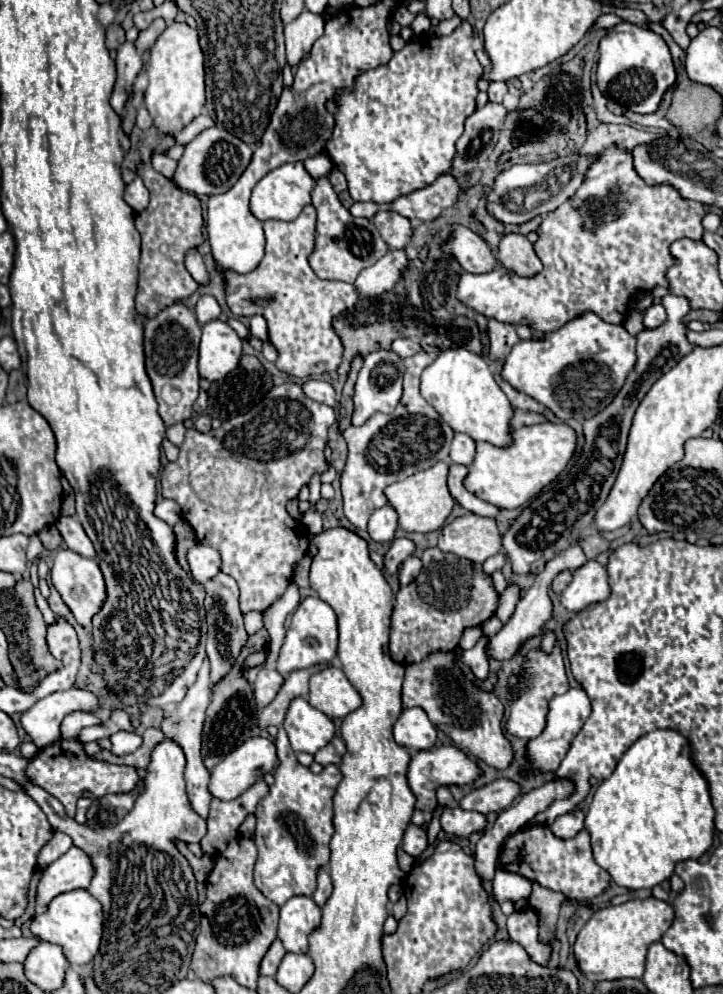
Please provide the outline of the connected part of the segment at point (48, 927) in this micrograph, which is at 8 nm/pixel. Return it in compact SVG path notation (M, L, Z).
M70 890L56 896L44 914L36 914L30 930L36 938L64 948L72 966L86 966L98 954L102 938L102 904L88 890Z

